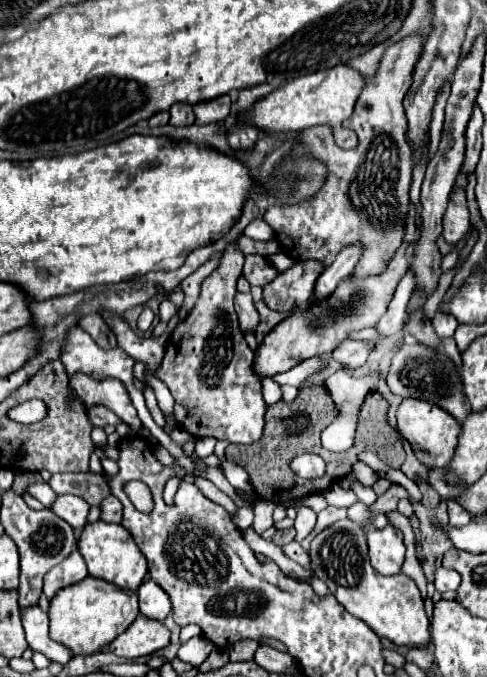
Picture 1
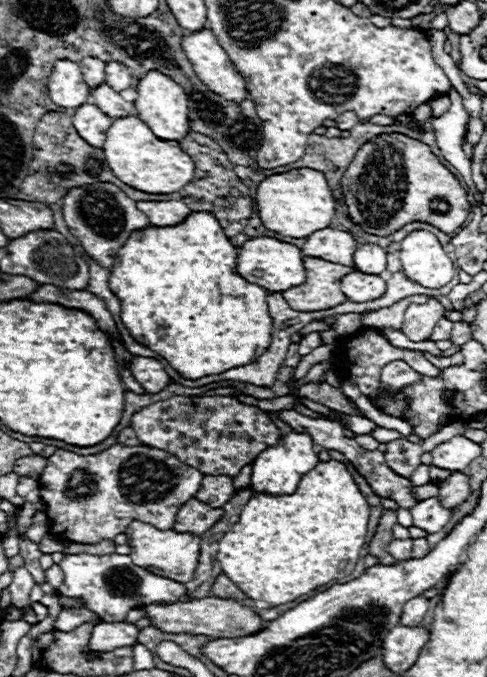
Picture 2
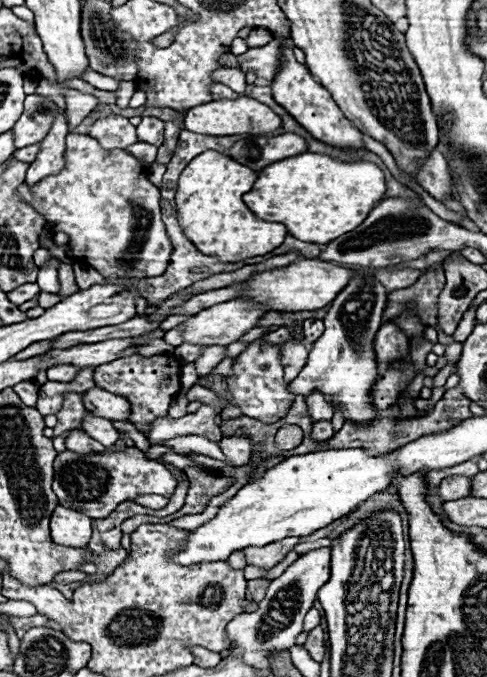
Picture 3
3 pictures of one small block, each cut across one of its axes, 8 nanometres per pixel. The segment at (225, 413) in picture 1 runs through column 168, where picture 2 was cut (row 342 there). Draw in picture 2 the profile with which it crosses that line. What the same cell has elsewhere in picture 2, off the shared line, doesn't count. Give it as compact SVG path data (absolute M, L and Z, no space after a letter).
M366 328L366 330L362 330L362 332L356 332L356 334L344 338L344 340L338 344L334 356L338 358L340 376L346 378L350 384L356 384L358 390L360 390L364 396L368 396L380 412L384 412L384 414L388 414L388 416L394 416L394 418L402 418L402 416L404 416L404 412L408 410L408 402L406 402L404 396L392 394L392 392L388 392L388 390L382 388L382 384L380 384L380 380L378 380L378 374L382 372L382 368L384 368L388 362L404 360L404 362L410 364L410 368L414 368L418 374L426 374L426 376L436 376L436 374L440 374L440 368L436 368L430 360L426 360L424 352L420 352L420 350L402 350L402 348L392 346L392 344L382 336L382 332L380 332L378 328Z

